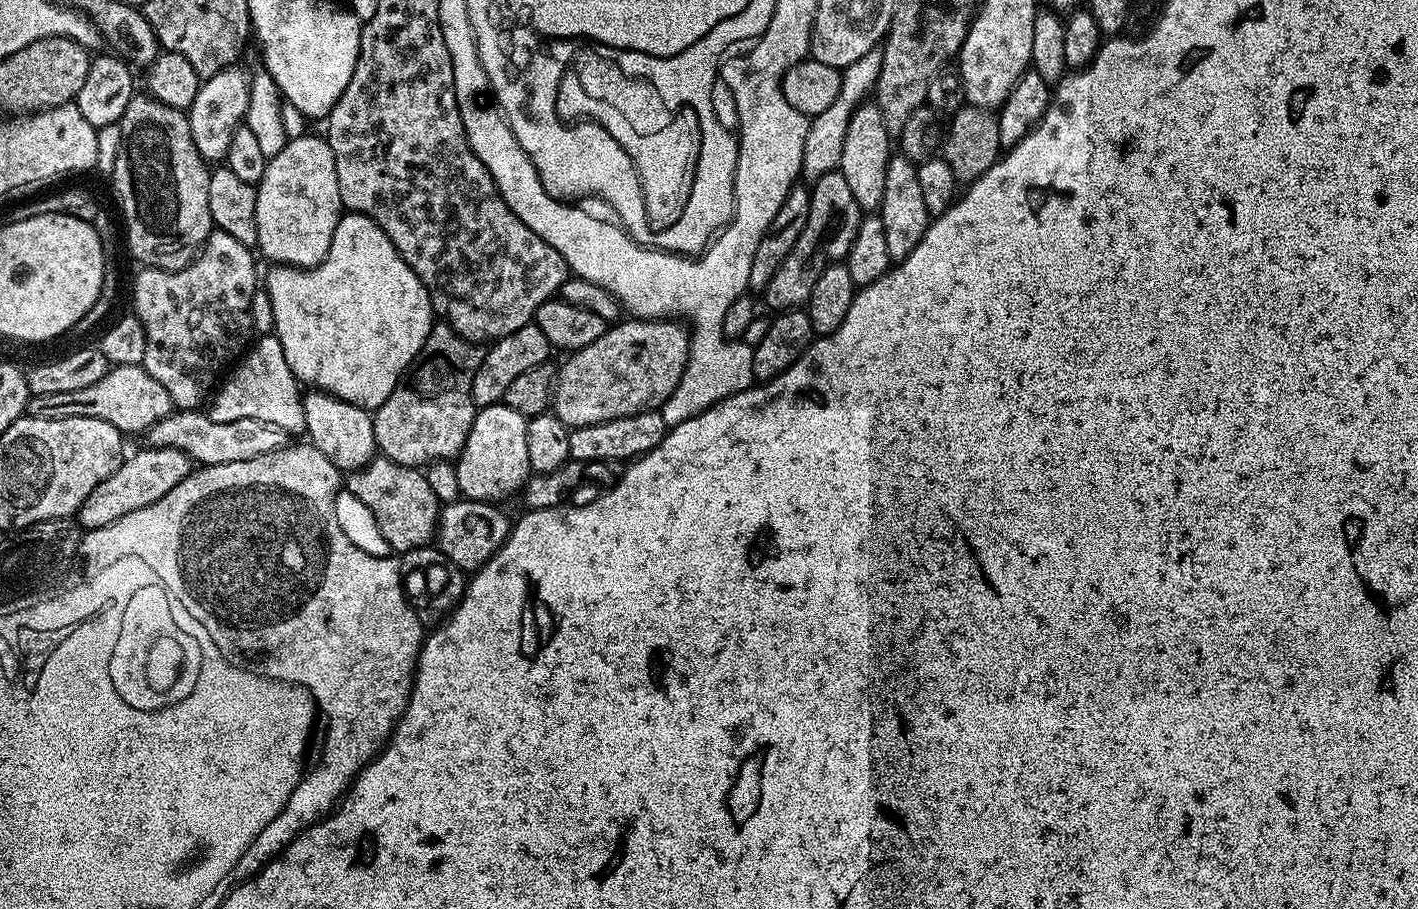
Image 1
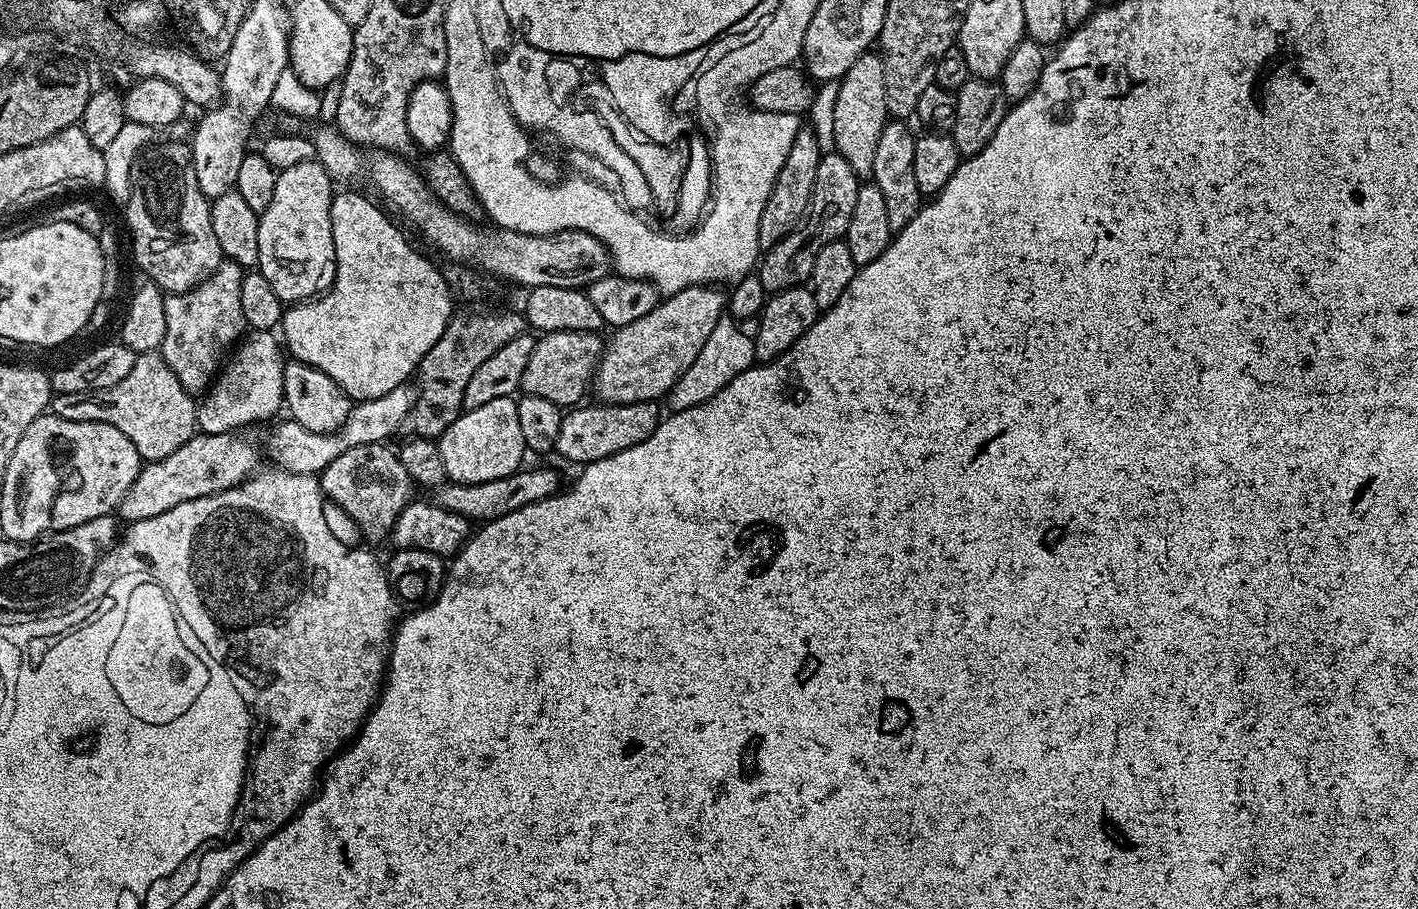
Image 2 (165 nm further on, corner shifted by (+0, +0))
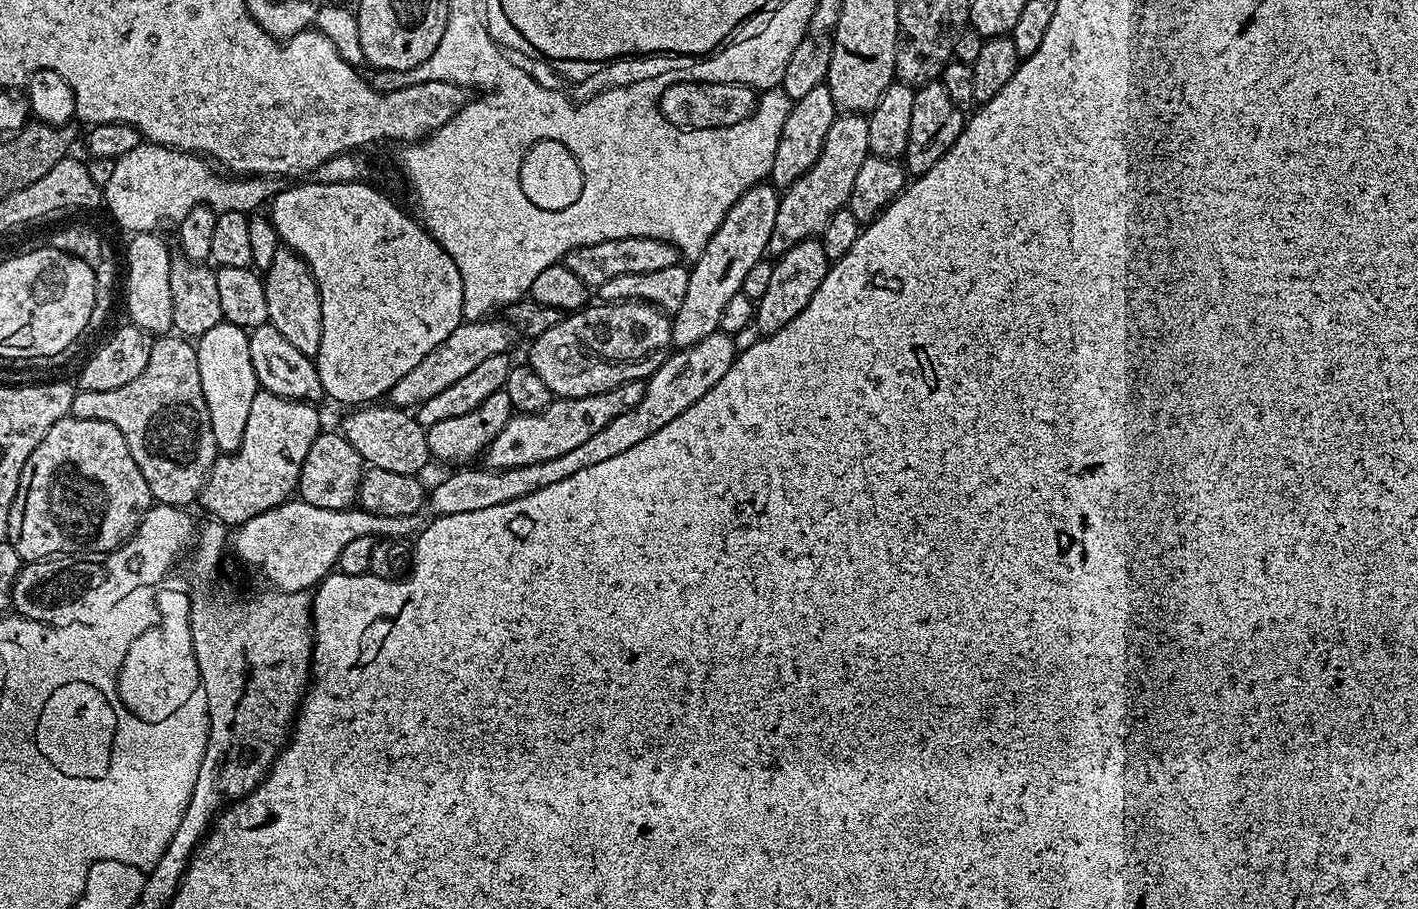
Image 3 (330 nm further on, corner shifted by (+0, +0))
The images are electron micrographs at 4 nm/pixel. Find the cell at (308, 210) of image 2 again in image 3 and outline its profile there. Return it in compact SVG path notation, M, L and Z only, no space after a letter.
M280 246L266 269L263 282L266 290L268 323L274 325L278 334L282 334L286 342L290 342L290 346L298 346L302 354L315 357L322 338L322 326L320 291L316 288L316 279L312 277L311 268L291 248Z

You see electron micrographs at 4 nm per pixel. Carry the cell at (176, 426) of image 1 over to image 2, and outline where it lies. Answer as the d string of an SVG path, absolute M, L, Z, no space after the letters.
M405 382L394 386L388 394L373 400L361 400L353 403L346 419L334 432L311 432L298 421L285 419L285 424L276 432L276 456L281 460L287 473L297 476L316 476L323 472L338 454L363 444L378 444L386 440L392 430L407 421L410 410L415 406L418 397L417 389L411 388L411 383Z

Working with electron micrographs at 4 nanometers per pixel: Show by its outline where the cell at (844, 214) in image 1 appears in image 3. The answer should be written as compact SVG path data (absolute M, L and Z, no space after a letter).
M860 114L837 115L826 134L818 162L783 189L778 214L774 214L774 230L770 230L767 255L779 258L803 240L819 237L833 214L847 205L850 190L854 190L854 178L858 178L858 170L869 155L867 119Z

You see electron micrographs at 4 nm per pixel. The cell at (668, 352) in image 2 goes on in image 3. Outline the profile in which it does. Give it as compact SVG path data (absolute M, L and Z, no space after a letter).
M771 183L756 184L726 214L718 230L708 239L706 250L691 265L686 286L686 299L671 317L672 343L677 349L689 348L720 328L722 314L738 296L750 266L767 253L774 214L778 214L780 196Z

